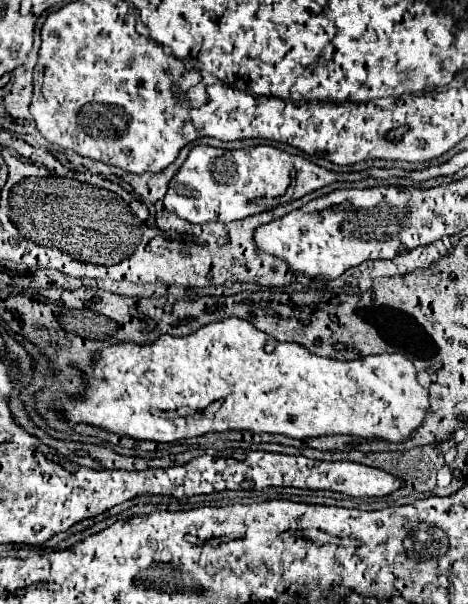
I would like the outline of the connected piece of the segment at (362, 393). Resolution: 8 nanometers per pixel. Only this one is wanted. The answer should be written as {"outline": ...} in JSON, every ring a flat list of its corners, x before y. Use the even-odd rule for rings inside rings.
{"outline":[[229,317,229,319,223,319,223,321,209,323,209,325,197,329,195,333,191,333,187,337,161,335,155,343,143,345,143,347,133,345,133,343,121,343,121,345,107,347,105,351,95,355,93,381,87,387,85,399,71,401,67,397,61,397,61,399,55,401,55,407,59,411,63,411,63,415,67,417,67,421,71,425,89,423,89,425,103,427,103,429,119,433,119,435,159,441,159,443,171,443,171,441,179,441,179,439,197,437,197,435,203,435,203,433,209,433,209,431,227,431,227,429,249,429,253,433,279,433,279,435,287,435,287,437,293,437,293,439,321,437,321,435,357,435,357,437,363,437,363,439,379,437,379,439,387,439,387,441,403,441,403,439,411,437,411,433,423,423,425,411,429,407,427,397,429,397,429,391,423,385,419,385,417,371,415,371,413,363,401,353,371,355,371,357,363,357,363,359,357,359,357,361,327,359,327,357,319,357,319,355,309,353,305,347,301,347,297,343,281,343,281,341,269,337,267,333,259,331,253,323,249,323,245,319]]}

